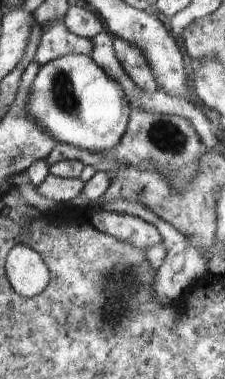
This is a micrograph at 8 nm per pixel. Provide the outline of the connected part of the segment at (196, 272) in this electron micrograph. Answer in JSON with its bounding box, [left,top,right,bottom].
[103,200,206,306]

